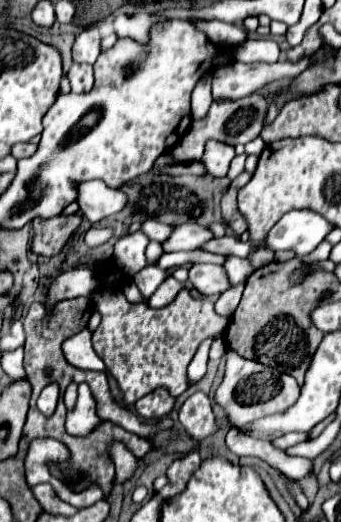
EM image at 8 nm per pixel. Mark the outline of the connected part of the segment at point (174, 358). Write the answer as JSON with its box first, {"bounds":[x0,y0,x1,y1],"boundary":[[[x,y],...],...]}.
{"bounds":[93,290,229,404],"boundary":[[[99,290],[93,294],[93,302],[101,314],[101,324],[93,334],[93,348],[97,356],[105,362],[107,372],[117,380],[123,400],[127,404],[135,404],[139,398],[151,394],[157,388],[167,388],[171,396],[179,396],[189,388],[187,366],[193,360],[199,344],[207,338],[221,338],[229,320],[219,316],[209,298],[193,298],[187,290],[181,292],[169,306],[165,308],[149,308],[147,304],[131,304],[125,300],[123,292]]]}

